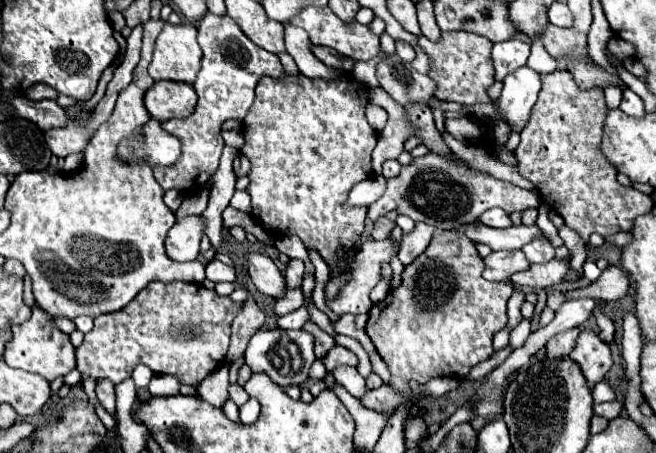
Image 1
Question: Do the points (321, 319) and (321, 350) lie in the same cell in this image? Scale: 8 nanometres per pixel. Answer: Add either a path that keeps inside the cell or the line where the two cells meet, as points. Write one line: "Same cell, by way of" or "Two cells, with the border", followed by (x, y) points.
Two cells, with the border (310, 320), (334, 338)

